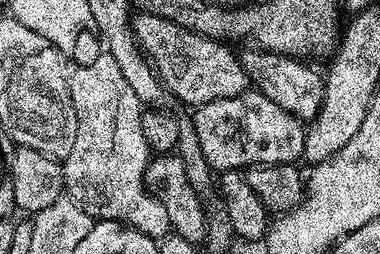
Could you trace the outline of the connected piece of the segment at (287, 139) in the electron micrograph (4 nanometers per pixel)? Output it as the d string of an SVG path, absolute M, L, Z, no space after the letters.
M240 90L237 98L209 100L196 108L199 109L195 112L195 140L204 162L216 173L295 164L302 157L304 121L299 121L294 111L269 102L265 94Z

